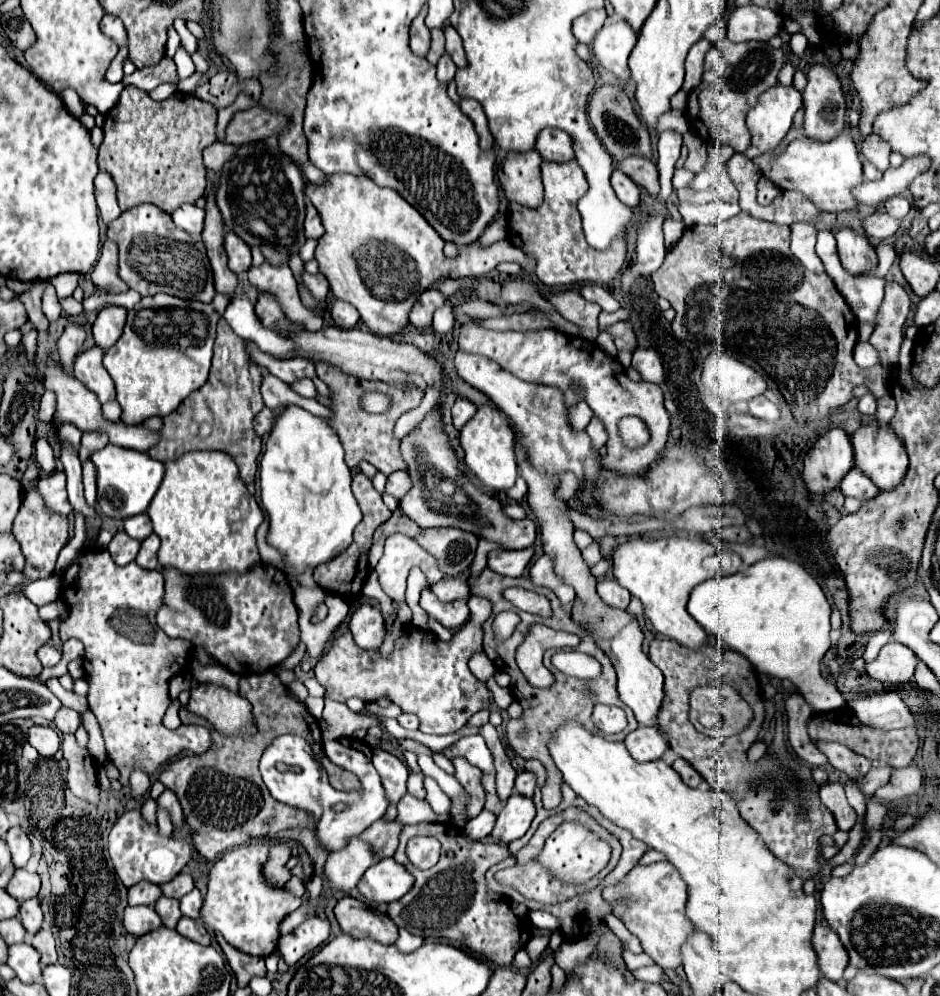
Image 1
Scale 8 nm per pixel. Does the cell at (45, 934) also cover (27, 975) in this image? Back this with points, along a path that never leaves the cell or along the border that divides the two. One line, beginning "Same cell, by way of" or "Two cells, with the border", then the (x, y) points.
Two cells, with the border (28, 941), (39, 952), (40, 964), (42, 966)

